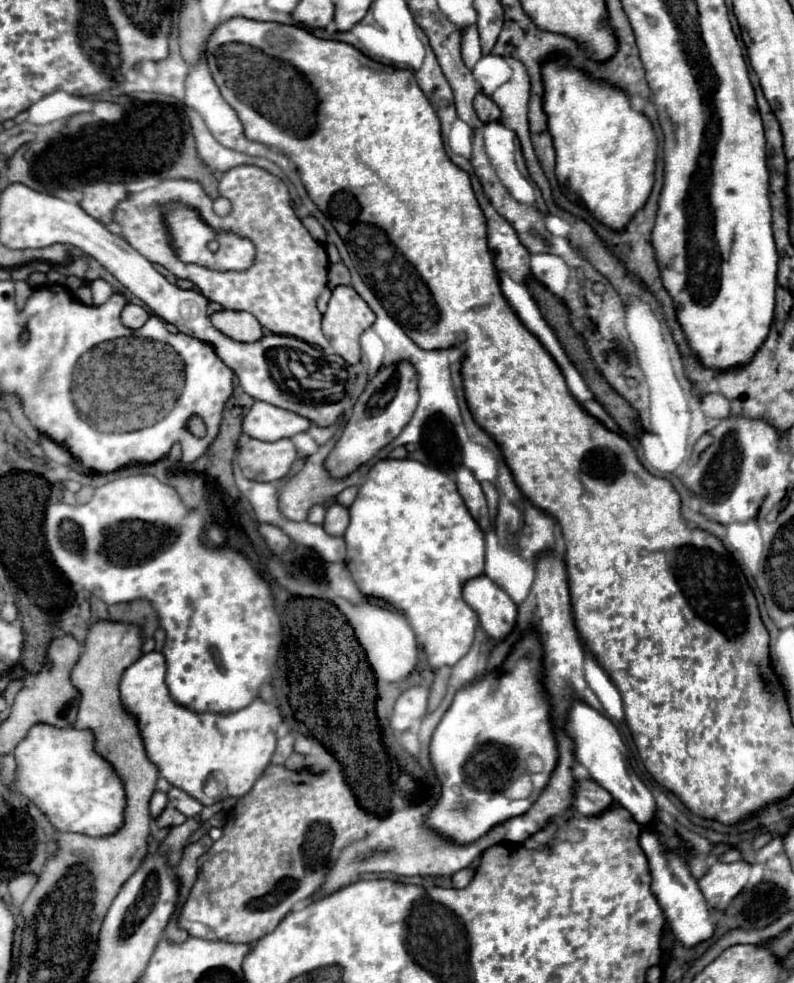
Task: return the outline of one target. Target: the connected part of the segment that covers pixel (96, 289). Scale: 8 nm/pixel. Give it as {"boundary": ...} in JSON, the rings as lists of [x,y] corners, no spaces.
{"boundary":[[[93,280],[89,286],[91,286],[91,292],[93,292],[93,306],[105,304],[113,294],[111,286],[105,280]]]}

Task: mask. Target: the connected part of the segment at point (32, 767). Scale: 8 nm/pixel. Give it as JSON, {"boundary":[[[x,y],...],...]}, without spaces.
{"boundary":[[[37,724],[13,752],[17,774],[11,792],[29,798],[47,820],[61,832],[83,832],[89,836],[113,834],[123,824],[123,782],[93,746],[89,730],[55,728]]]}

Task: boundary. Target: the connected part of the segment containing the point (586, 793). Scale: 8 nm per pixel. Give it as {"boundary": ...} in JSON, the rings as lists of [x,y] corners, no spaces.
{"boundary":[[[581,780],[575,784],[575,810],[583,816],[597,816],[615,806],[611,794],[593,780]]]}

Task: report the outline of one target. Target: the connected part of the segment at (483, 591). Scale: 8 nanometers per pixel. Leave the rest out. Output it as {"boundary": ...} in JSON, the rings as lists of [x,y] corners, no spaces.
{"boundary":[[[485,574],[465,582],[463,598],[477,612],[483,630],[491,638],[503,640],[513,630],[517,620],[515,602]]]}

